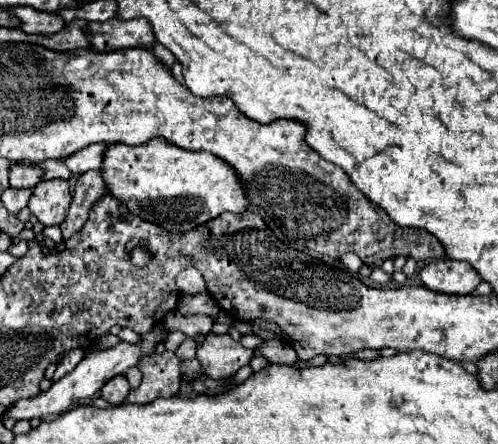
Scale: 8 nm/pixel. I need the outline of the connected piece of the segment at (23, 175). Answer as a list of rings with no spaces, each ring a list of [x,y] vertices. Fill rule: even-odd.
[[[14,163],[10,167],[10,185],[20,189],[20,187],[34,187],[42,179],[42,171],[36,165],[30,163]]]

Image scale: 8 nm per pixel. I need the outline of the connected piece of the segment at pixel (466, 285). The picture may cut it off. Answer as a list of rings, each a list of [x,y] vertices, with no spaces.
[[[442,259],[430,263],[420,271],[420,279],[432,291],[454,293],[454,295],[468,295],[482,281],[480,273],[476,273],[472,265],[454,259]]]

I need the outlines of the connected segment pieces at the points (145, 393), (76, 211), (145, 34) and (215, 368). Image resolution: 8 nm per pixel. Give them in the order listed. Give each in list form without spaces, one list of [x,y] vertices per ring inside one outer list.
[[[166,350],[162,354],[154,353],[140,357],[138,361],[138,369],[142,371],[142,383],[138,389],[130,389],[128,393],[128,401],[130,403],[150,403],[158,397],[174,397],[180,391],[180,381],[182,381],[182,373],[180,373],[180,359],[176,357],[174,352]]]
[[[86,171],[86,173],[78,175],[76,185],[74,185],[74,199],[72,199],[66,219],[62,223],[64,241],[68,241],[74,233],[78,233],[82,229],[82,225],[88,221],[88,213],[90,213],[92,205],[98,199],[102,199],[104,195],[108,195],[108,187],[106,187],[100,171]]]
[[[112,17],[104,23],[90,23],[88,37],[96,51],[116,51],[128,47],[146,47],[152,49],[156,43],[152,27],[144,19],[118,19]]]
[[[208,333],[204,343],[198,345],[196,359],[202,363],[204,371],[220,381],[230,379],[242,365],[246,365],[252,359],[254,351],[240,347],[238,341],[234,341],[230,335],[214,335]]]

